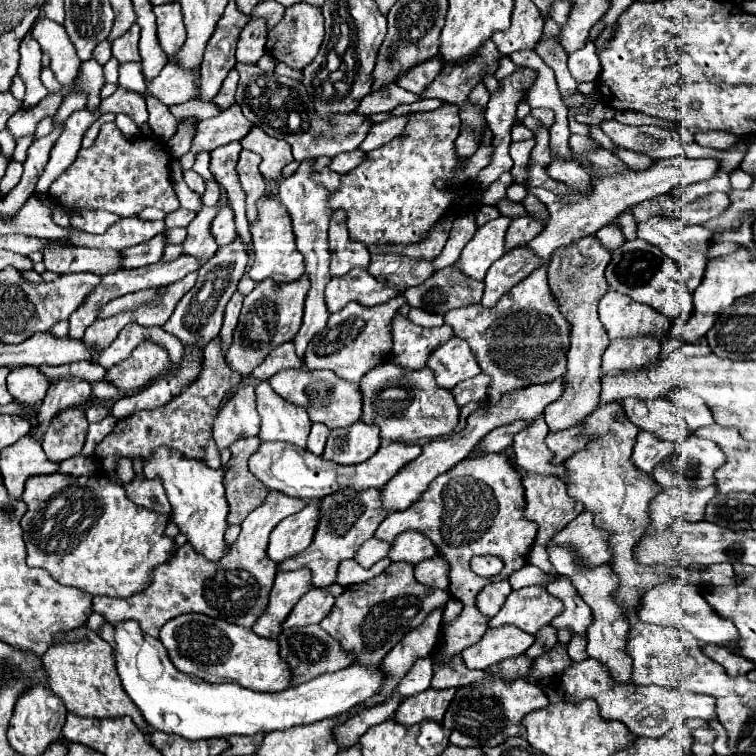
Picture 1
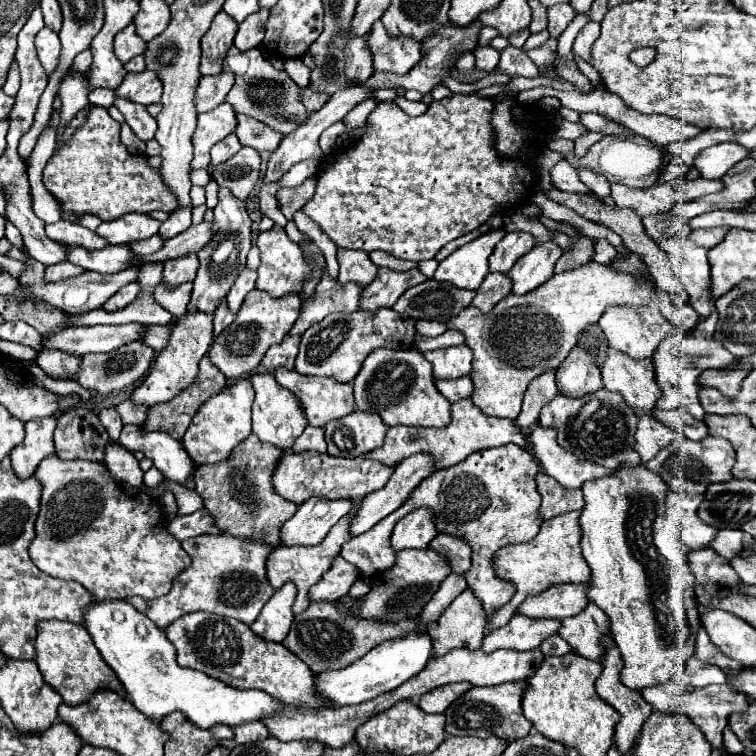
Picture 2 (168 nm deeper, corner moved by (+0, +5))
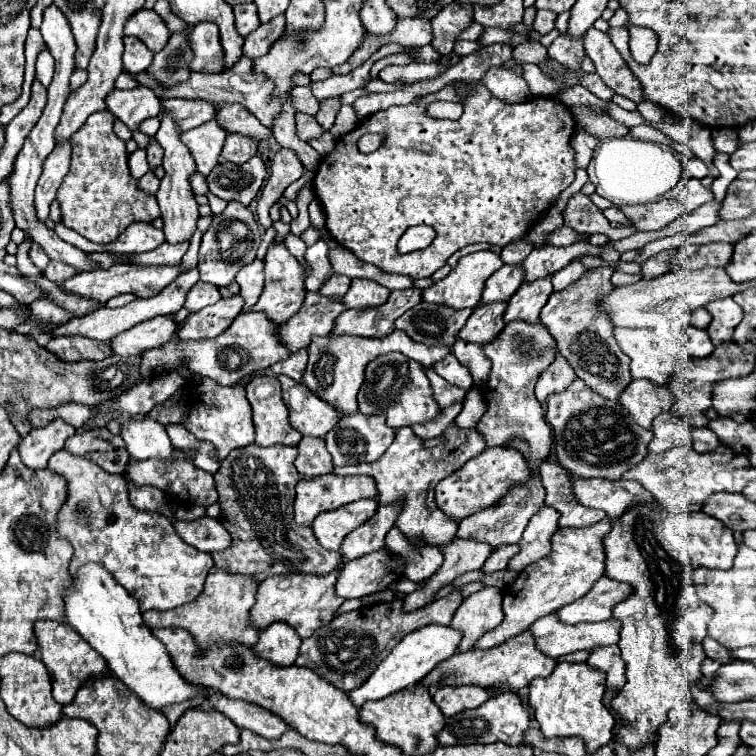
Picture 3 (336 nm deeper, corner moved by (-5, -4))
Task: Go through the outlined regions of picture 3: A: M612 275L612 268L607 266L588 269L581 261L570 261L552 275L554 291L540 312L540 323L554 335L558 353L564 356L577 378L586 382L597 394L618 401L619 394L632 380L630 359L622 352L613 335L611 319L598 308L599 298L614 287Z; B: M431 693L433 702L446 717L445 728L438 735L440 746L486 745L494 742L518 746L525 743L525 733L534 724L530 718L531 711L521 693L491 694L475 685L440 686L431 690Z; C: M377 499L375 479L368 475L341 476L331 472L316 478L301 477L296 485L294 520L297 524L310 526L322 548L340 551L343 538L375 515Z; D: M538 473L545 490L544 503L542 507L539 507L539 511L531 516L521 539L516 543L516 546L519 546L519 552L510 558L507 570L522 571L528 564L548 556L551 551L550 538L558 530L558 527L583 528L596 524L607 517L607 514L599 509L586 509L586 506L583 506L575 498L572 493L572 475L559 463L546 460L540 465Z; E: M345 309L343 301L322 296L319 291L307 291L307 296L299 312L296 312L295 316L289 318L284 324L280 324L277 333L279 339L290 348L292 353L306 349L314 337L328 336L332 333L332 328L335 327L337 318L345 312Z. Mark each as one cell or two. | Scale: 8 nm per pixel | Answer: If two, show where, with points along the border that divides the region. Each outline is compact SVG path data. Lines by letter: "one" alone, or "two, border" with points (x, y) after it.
A: two, border (588, 270), (568, 286), (554, 291)
B: two, border (491, 694), (483, 703), (476, 707), (463, 709), (454, 715), (446, 717)
C: two, border (376, 500), (361, 498), (333, 510), (321, 511), (312, 520), (311, 526)
D: two, border (544, 504), (551, 505), (559, 513), (558, 526)
E: one

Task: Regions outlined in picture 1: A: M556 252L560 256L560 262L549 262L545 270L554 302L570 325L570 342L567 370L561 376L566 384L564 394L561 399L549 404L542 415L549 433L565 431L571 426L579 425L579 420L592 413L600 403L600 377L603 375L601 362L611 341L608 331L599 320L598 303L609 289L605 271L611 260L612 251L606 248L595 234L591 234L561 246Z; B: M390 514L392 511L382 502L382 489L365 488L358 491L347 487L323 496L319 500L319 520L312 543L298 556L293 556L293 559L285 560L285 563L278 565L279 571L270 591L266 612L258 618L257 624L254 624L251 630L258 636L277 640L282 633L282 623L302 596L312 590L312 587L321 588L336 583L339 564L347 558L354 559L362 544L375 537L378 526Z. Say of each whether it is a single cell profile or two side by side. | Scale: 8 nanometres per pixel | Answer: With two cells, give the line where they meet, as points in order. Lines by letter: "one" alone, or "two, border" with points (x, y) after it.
A: one
B: two, border (279, 571), (307, 567), (310, 570), (313, 586)

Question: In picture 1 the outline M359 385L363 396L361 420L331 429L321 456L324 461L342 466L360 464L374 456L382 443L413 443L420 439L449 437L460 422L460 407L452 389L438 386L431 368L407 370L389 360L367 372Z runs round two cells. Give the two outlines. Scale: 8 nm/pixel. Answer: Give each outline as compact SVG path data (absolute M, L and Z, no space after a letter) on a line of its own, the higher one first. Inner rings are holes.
M389 360L367 372L359 385L363 396L362 423L378 427L382 443L449 437L460 422L460 407L452 389L438 386L431 368L407 370Z
M358 420L350 426L331 429L321 457L342 466L360 464L374 456L381 445L378 427Z

